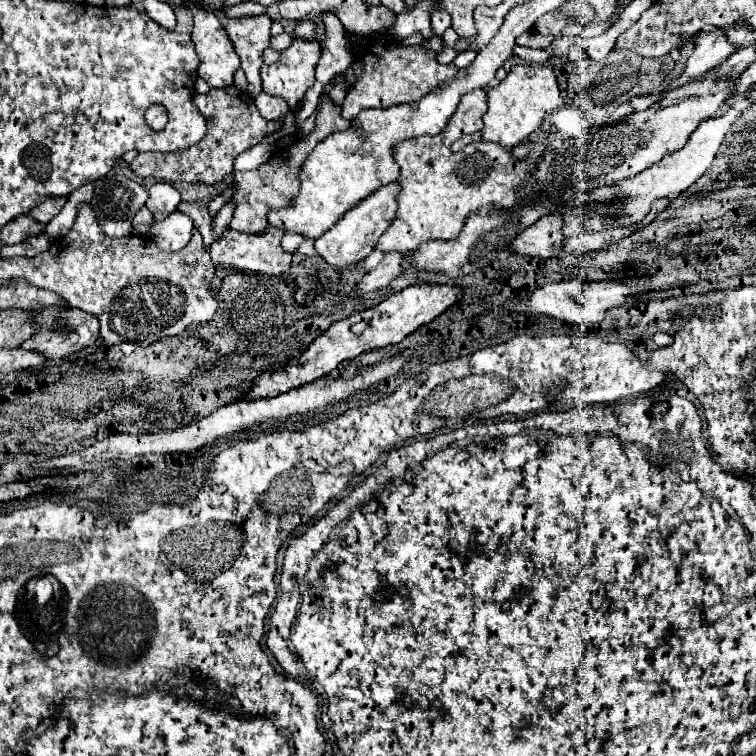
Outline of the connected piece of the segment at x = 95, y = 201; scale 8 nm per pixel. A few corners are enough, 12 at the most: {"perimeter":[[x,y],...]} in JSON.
{"perimeter":[[126,176],[94,182],[90,202],[108,238],[132,234],[146,188]]}

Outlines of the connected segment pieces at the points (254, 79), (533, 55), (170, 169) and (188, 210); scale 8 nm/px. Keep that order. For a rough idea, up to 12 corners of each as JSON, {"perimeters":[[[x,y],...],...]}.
{"perimeters":[[[216,10],[248,78],[246,92],[262,92],[262,52],[270,42],[268,14],[230,18]],[[515,45],[514,54],[526,62],[546,64],[548,52]],[[236,86],[194,94],[206,136],[140,152],[140,178],[216,184],[234,158],[296,130],[296,112],[260,118]],[[180,202],[178,210],[192,218],[204,238],[214,242],[208,204]]]}

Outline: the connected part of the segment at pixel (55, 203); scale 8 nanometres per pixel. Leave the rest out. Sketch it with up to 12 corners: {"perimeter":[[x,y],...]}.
{"perimeter":[[50,198],[30,210],[34,220],[48,222],[62,210],[66,198]]}

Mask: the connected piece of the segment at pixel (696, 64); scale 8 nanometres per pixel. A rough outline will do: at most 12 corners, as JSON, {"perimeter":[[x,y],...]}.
{"perimeter":[[726,30],[700,32],[684,74],[702,76],[738,50]]}

